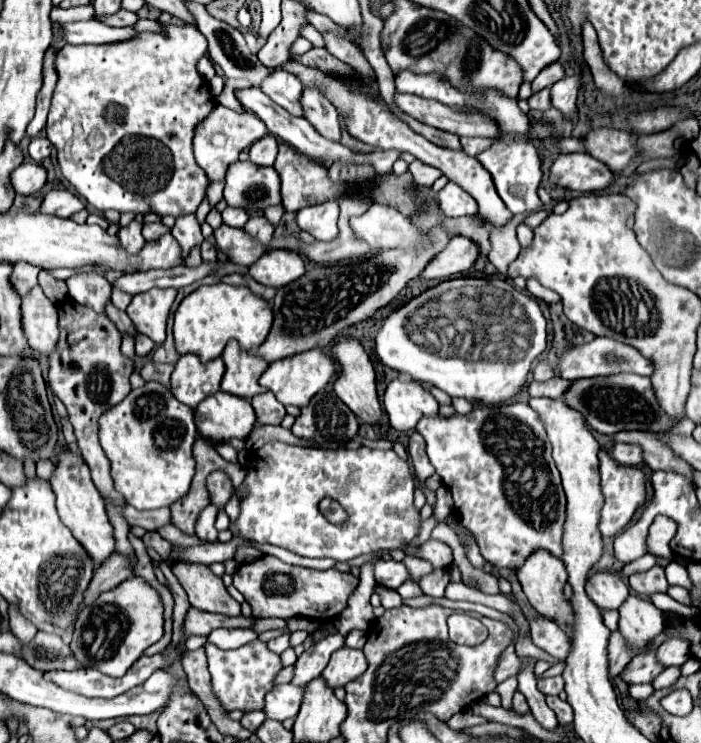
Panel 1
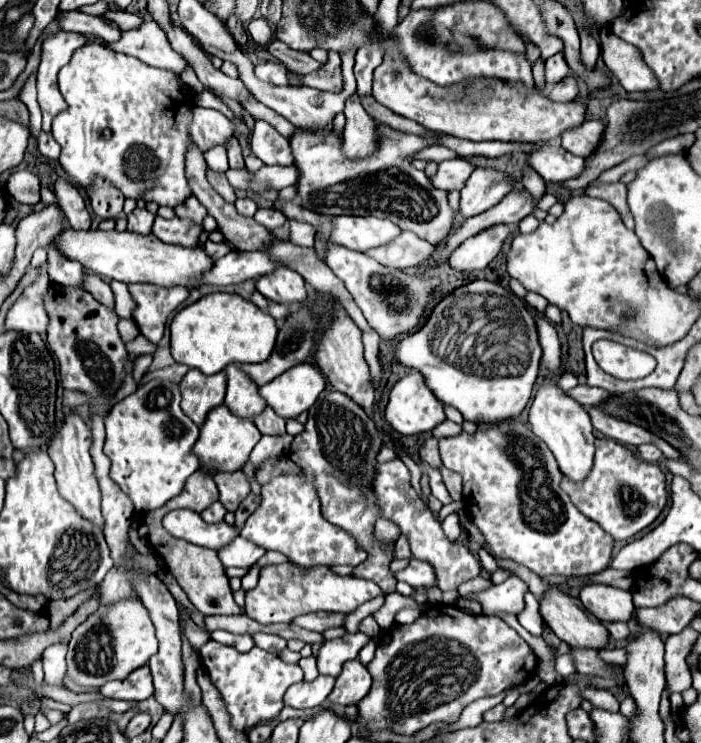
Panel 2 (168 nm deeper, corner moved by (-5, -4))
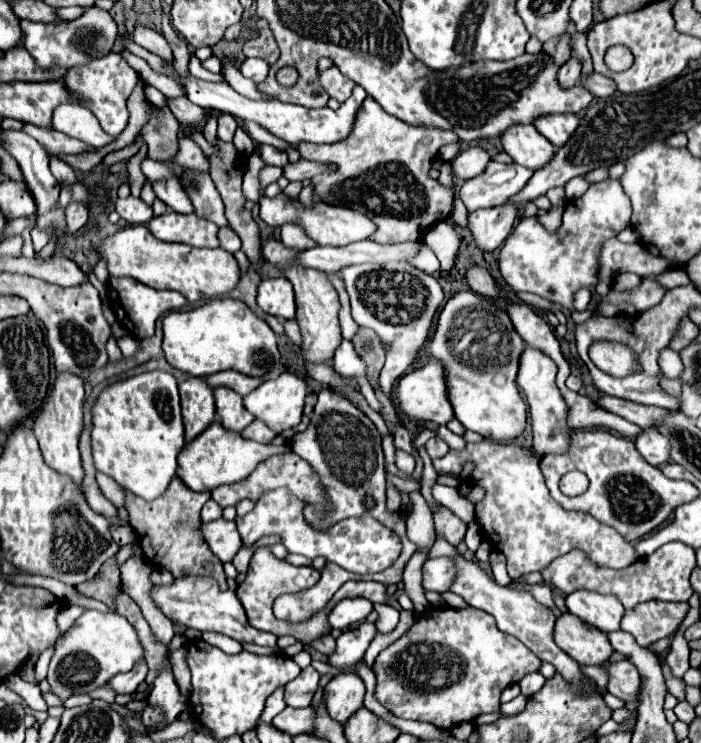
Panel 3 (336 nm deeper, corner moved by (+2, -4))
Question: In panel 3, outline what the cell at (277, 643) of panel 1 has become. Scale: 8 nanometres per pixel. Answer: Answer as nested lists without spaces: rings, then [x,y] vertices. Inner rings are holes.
[[[184,576],[174,578],[170,586],[152,586],[152,600],[156,600],[158,608],[168,616],[172,622],[180,622],[186,628],[194,628],[200,632],[218,632],[226,634],[238,642],[252,642],[258,646],[276,648],[276,636],[270,632],[260,632],[252,628],[246,620],[244,606],[240,604],[234,590],[222,592],[210,576]]]

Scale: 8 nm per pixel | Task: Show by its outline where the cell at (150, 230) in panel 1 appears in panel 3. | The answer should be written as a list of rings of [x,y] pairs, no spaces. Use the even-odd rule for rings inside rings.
[[[166,212],[156,216],[148,224],[150,232],[164,242],[182,242],[196,248],[218,248],[218,226],[198,218],[196,214]]]

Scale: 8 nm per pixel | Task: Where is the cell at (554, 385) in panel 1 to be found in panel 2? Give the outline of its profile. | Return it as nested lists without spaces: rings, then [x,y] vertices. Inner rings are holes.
[[[575,386],[565,392],[573,400],[577,400],[583,406],[599,406],[603,400],[609,398],[609,392],[603,388],[591,388],[591,386]]]

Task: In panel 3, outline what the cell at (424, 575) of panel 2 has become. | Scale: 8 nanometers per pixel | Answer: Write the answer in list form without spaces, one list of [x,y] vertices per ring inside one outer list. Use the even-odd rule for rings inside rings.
[[[430,558],[426,560],[422,568],[424,590],[434,592],[446,592],[452,586],[452,580],[456,580],[456,564],[452,564],[450,558]]]

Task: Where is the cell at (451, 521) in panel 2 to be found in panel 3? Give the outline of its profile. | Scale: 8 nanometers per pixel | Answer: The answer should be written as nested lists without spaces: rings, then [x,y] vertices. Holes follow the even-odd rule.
[[[424,446],[419,448],[419,454],[423,459],[424,468],[422,472],[422,488],[420,488],[420,492],[422,492],[422,496],[426,496],[426,500],[428,500],[428,504],[432,506],[432,504],[436,504],[434,500],[432,500],[432,494],[430,494],[430,488],[432,488],[432,484],[436,482],[436,472],[432,470],[432,460],[426,452]]]

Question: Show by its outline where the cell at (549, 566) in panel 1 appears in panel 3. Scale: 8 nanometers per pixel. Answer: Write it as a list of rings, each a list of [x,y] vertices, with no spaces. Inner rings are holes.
[[[562,614],[554,630],[556,644],[582,666],[600,666],[612,656],[612,646],[604,632],[580,622],[572,614]]]

